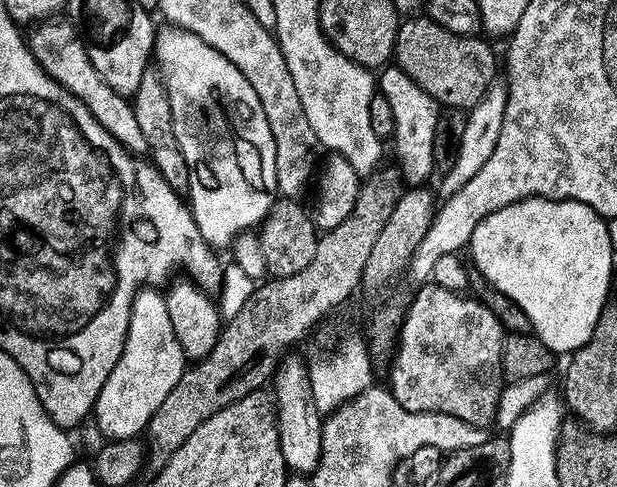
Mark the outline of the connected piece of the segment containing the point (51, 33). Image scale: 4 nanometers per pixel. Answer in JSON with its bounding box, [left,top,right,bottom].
[27,19,145,151]

